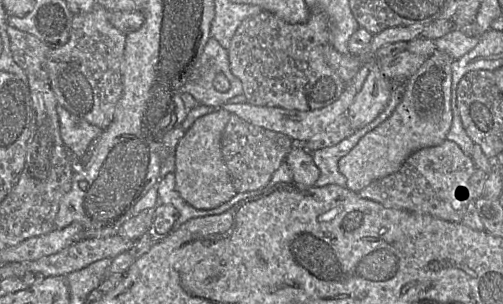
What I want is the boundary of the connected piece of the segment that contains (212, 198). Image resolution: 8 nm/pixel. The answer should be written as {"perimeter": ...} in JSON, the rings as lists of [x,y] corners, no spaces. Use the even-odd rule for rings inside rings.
{"perimeter":[[[215,108],[195,120],[176,146],[175,189],[182,199],[195,209],[213,209],[236,194],[221,153],[221,137],[229,118],[229,112]]]}

